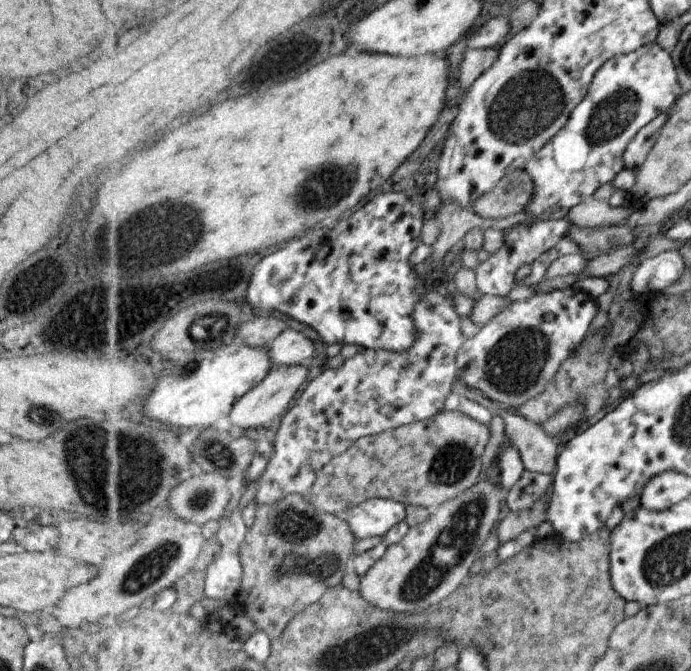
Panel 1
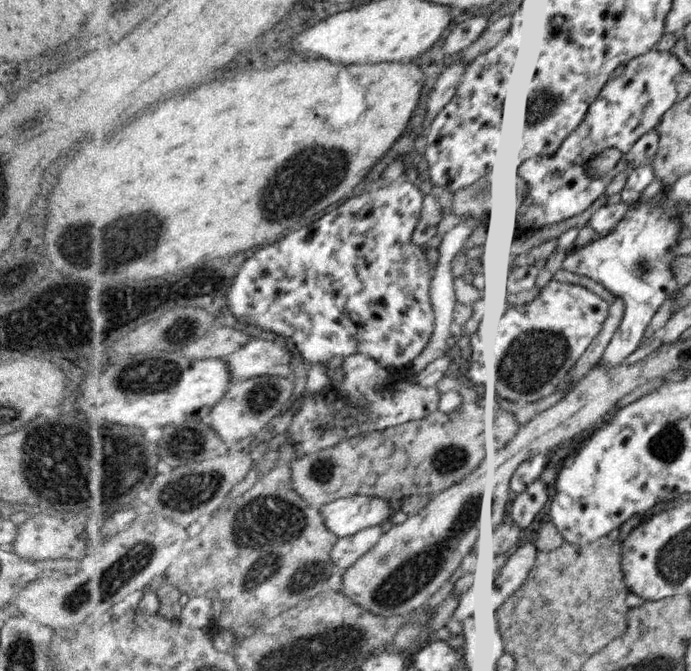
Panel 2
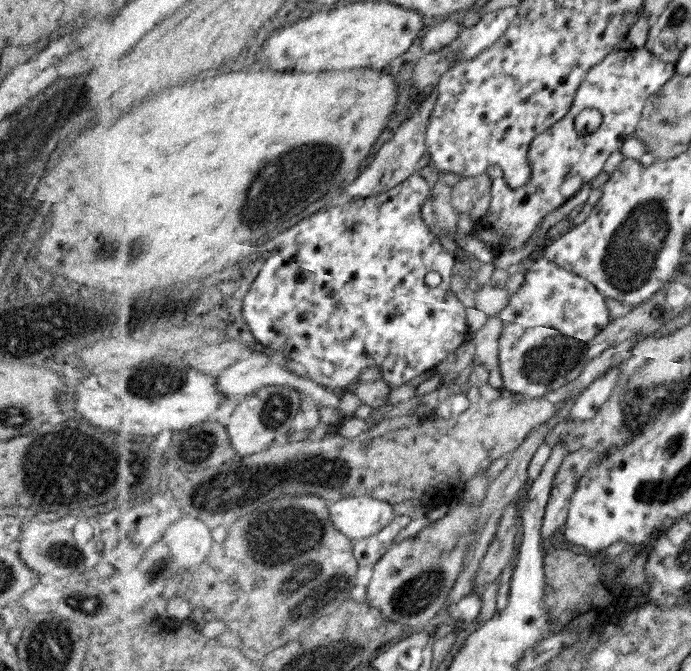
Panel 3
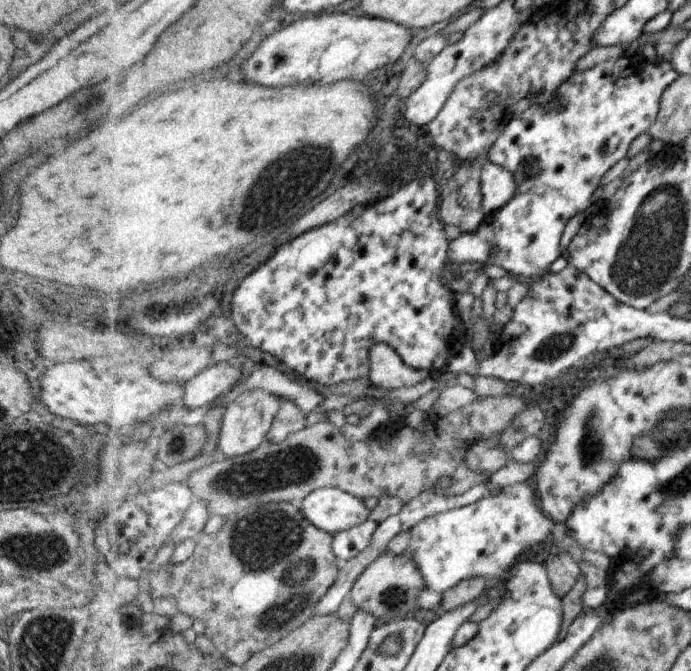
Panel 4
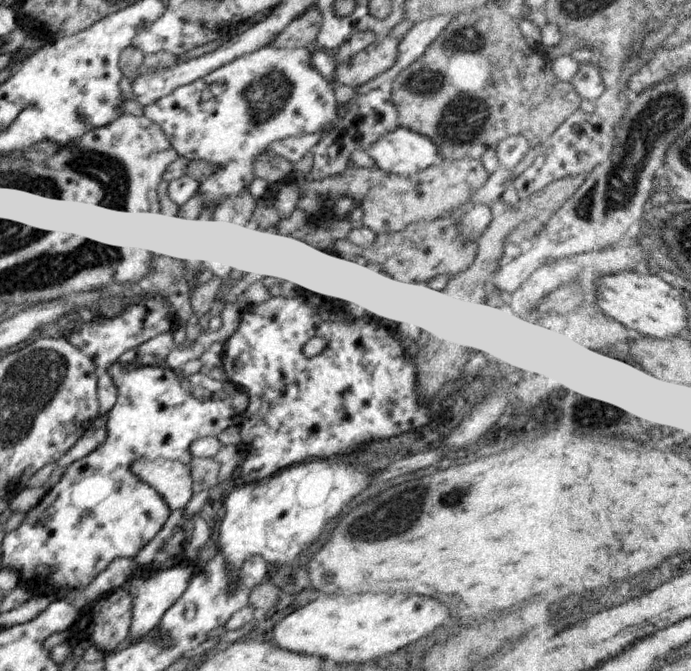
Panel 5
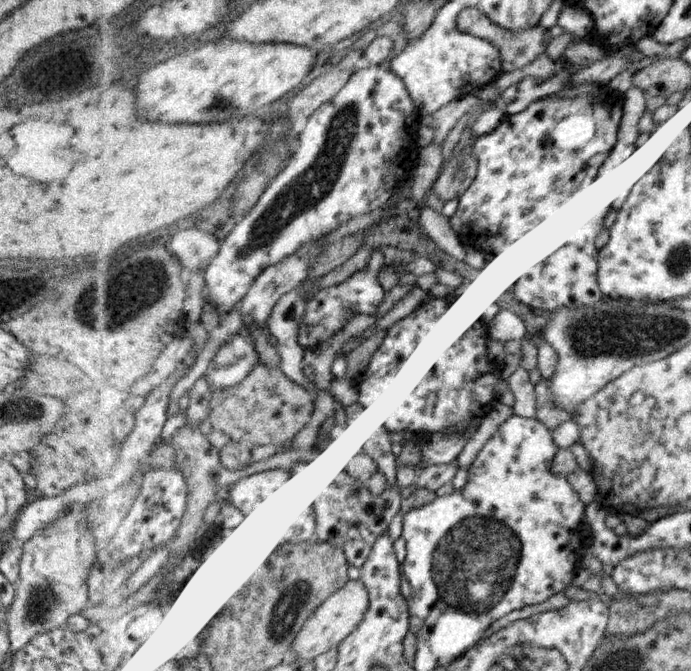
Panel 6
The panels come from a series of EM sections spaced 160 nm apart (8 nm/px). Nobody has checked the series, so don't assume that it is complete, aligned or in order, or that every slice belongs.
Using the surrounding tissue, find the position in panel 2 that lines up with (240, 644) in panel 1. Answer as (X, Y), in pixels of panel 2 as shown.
(218, 641)

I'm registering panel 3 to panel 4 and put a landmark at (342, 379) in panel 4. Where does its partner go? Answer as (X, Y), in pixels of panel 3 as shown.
(353, 382)

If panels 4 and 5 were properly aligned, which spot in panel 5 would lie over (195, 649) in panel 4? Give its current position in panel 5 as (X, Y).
(538, 26)

